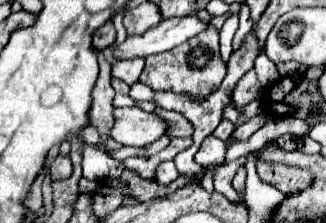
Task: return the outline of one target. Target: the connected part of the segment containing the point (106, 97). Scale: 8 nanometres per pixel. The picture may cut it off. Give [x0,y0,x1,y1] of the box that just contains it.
[90,51,122,149]

